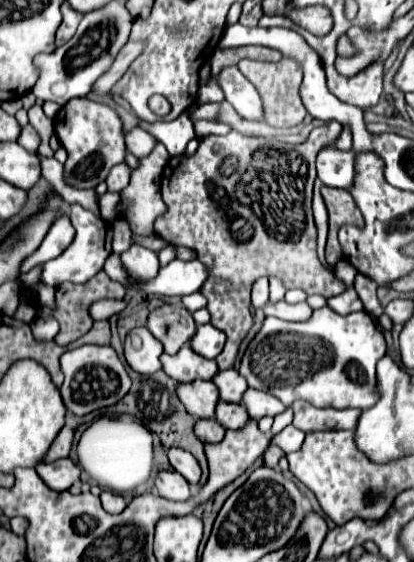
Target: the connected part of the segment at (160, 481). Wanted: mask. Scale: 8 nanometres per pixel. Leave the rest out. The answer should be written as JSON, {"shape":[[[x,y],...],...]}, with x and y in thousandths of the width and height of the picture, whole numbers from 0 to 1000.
{"shape":[[[386,838],[372,852],[377,877],[411,888],[411,891],[444,891],[459,888],[454,856],[430,838]]]}

